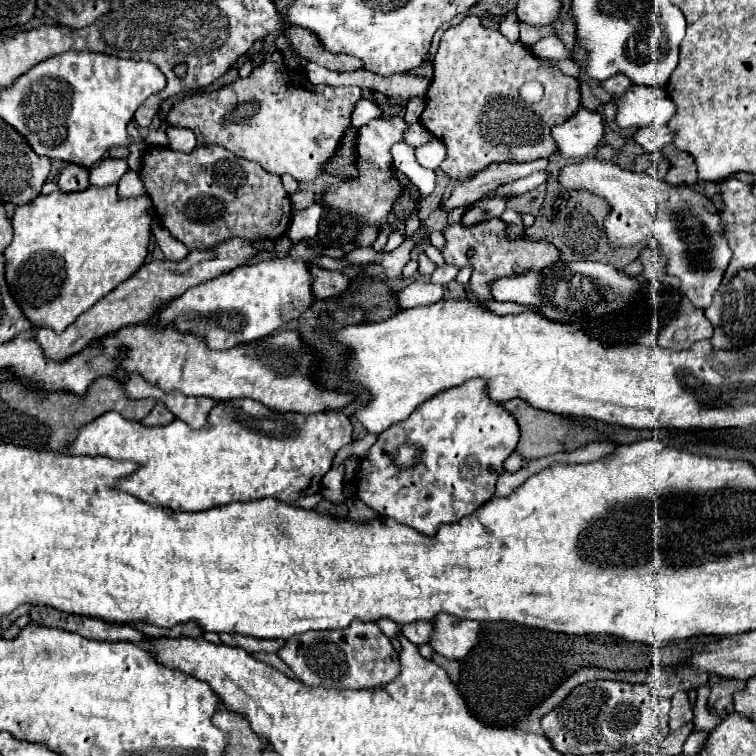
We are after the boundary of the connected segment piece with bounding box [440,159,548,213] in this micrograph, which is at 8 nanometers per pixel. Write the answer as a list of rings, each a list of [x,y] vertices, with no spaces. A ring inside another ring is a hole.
[[[536,159],[530,163],[492,163],[478,175],[470,177],[468,181],[458,183],[452,195],[440,203],[440,209],[448,213],[458,207],[468,207],[476,203],[478,199],[486,197],[488,193],[496,191],[500,185],[528,177],[534,171],[546,169],[546,165],[548,165],[548,159]]]

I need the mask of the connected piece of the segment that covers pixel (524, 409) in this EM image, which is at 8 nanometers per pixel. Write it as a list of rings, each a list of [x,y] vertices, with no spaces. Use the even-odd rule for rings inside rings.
[[[512,399],[512,401],[506,401],[504,407],[518,419],[520,423],[520,441],[518,441],[518,447],[516,451],[522,453],[526,457],[526,461],[530,459],[538,459],[538,457],[544,457],[544,455],[552,455],[552,453],[558,453],[558,451],[574,451],[582,445],[586,445],[592,435],[588,429],[584,429],[582,425],[578,425],[574,419],[570,417],[562,417],[562,415],[554,415],[554,413],[544,413],[532,405],[528,405],[528,401],[520,401],[520,399]],[[564,419],[564,423],[562,423]],[[532,421],[532,425],[530,425]],[[532,439],[532,441],[530,441]]]

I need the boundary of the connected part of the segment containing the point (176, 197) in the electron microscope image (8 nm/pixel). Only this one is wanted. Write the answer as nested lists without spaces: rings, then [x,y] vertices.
[[[196,145],[194,151],[182,153],[164,147],[148,147],[142,155],[140,181],[148,189],[154,201],[158,221],[172,233],[174,239],[182,241],[188,249],[208,249],[230,237],[244,237],[250,241],[272,237],[280,239],[286,235],[292,215],[292,201],[282,187],[280,175],[268,173],[256,161],[236,157],[232,151],[220,145]]]

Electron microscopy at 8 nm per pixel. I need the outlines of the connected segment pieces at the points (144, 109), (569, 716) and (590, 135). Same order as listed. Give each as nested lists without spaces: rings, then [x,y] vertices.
[[[144,103],[138,107],[138,111],[134,113],[134,121],[140,125],[140,127],[148,127],[152,117],[158,113],[158,107],[160,103]]]
[[[612,679],[586,681],[570,691],[570,695],[552,713],[540,717],[544,735],[558,753],[592,755],[632,747],[652,739],[658,731],[656,695],[648,683],[626,683]]]
[[[580,109],[572,119],[556,125],[552,129],[552,135],[558,145],[558,153],[580,159],[600,145],[604,139],[604,129],[606,125],[600,113]]]

